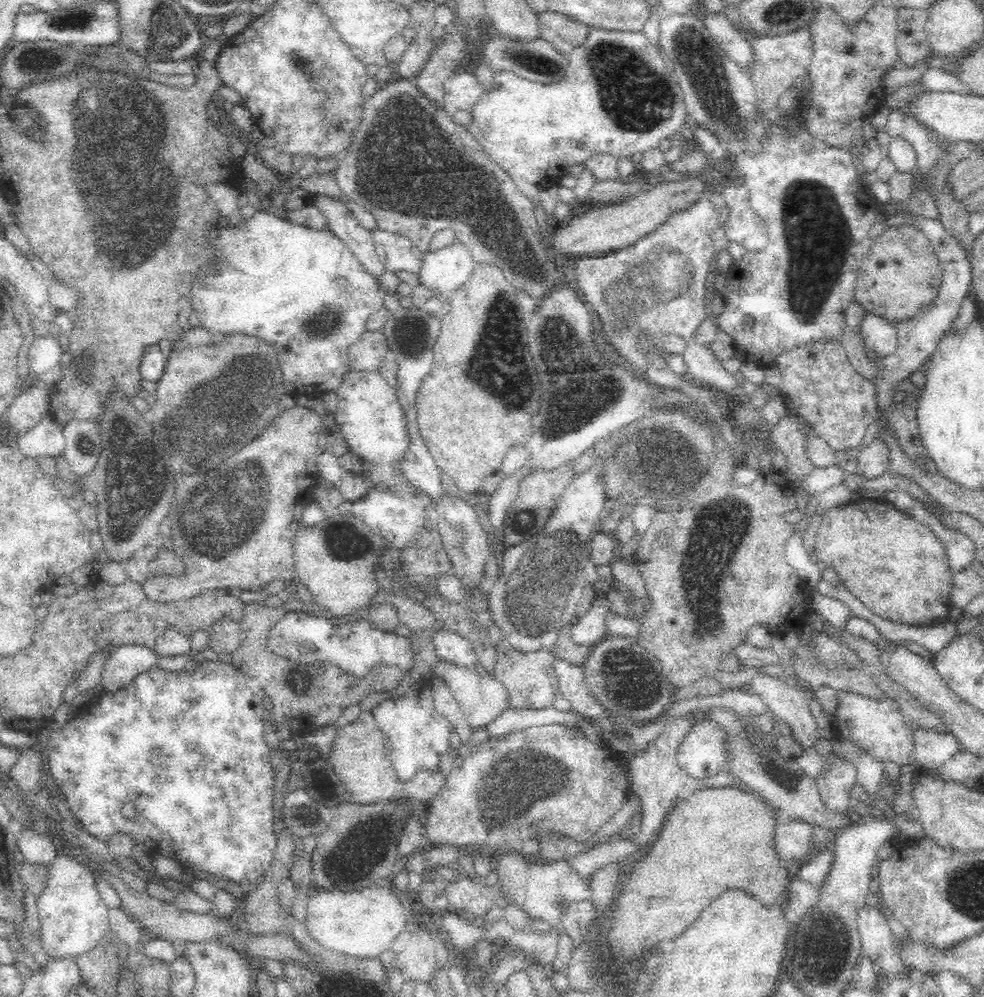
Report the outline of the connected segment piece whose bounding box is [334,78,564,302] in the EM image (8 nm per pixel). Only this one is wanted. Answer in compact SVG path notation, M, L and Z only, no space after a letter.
M401 79L390 85L380 84L375 94L364 99L360 106L360 120L358 126L354 128L354 132L350 134L350 144L339 157L339 164L335 171L336 178L339 180L340 186L344 192L357 204L366 208L375 216L375 220L379 228L400 236L407 236L422 251L426 250L430 238L440 232L450 228L454 233L456 241L460 241L470 254L473 262L495 262L505 272L507 279L515 286L516 290L525 291L531 295L533 300L540 300L556 282L560 282L564 276L560 276L560 272L556 270L558 264L550 259L550 251L546 249L544 244L538 241L536 235L536 221L532 215L533 202L530 197L526 196L517 186L515 180L496 162L490 160L490 155L484 149L484 145L478 142L466 126L458 124L453 119L453 110L445 107L442 103L430 98L419 86L416 86L415 79Z

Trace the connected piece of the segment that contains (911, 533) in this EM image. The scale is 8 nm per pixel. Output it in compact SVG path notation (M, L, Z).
M854 498L847 504L827 510L816 532L813 553L820 565L835 568L842 576L847 576L851 593L882 618L920 626L934 623L949 604L953 576L942 543L927 526L915 521L908 513L892 508L892 504Z

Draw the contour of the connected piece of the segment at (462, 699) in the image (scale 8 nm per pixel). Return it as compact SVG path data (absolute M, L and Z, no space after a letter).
M441 659L436 663L434 674L448 681L460 711L462 711L462 717L472 731L484 729L487 724L490 724L503 712L514 709L510 704L507 688L492 674L481 675L475 668L456 667Z

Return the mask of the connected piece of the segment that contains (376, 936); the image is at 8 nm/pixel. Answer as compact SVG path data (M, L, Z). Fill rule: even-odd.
M362 888L352 892L342 890L313 890L306 902L305 927L310 936L324 948L337 953L350 954L356 958L376 958L390 948L390 942L404 930L408 916L400 908L406 895L395 888ZM312 896L312 898L310 898Z

